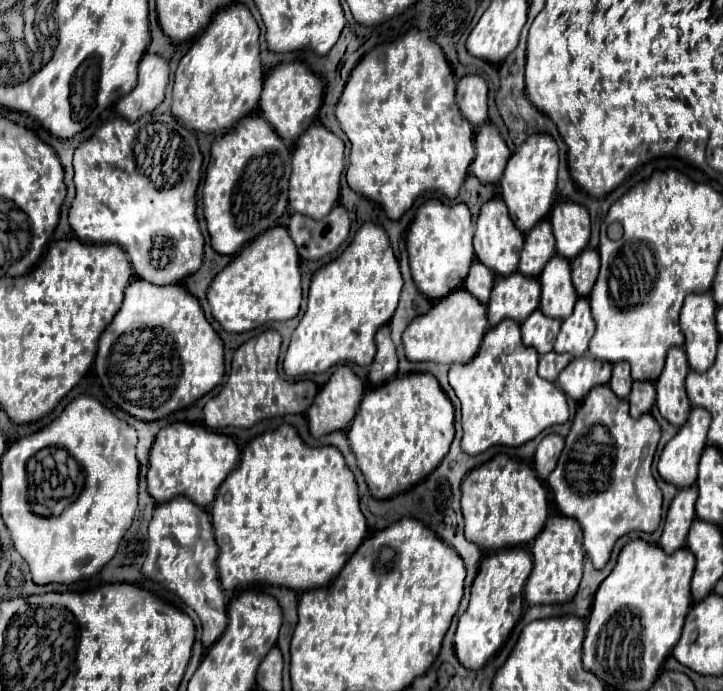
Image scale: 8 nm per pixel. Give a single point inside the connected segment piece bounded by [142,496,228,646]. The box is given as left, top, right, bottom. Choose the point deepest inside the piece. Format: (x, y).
(182, 552)

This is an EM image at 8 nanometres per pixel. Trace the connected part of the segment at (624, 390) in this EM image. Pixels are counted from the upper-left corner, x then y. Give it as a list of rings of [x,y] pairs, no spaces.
[[[616,362],[612,366],[612,378],[610,378],[608,386],[614,390],[614,394],[618,398],[626,398],[630,394],[632,378],[630,378],[630,366],[628,366],[628,362]]]

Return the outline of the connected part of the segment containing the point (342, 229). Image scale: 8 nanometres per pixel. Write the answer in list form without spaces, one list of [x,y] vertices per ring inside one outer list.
[[[338,204],[322,220],[304,218],[304,214],[292,214],[288,230],[298,248],[300,258],[318,260],[322,256],[336,252],[338,246],[348,238],[348,210]]]

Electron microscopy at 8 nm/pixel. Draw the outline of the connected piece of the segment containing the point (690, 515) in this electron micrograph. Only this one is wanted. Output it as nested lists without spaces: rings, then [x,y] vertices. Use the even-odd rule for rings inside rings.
[[[680,488],[678,494],[674,496],[668,514],[666,514],[666,522],[664,522],[664,530],[662,530],[662,538],[660,538],[660,546],[672,554],[674,550],[682,548],[686,542],[686,534],[688,528],[692,524],[692,520],[696,518],[696,488]]]

